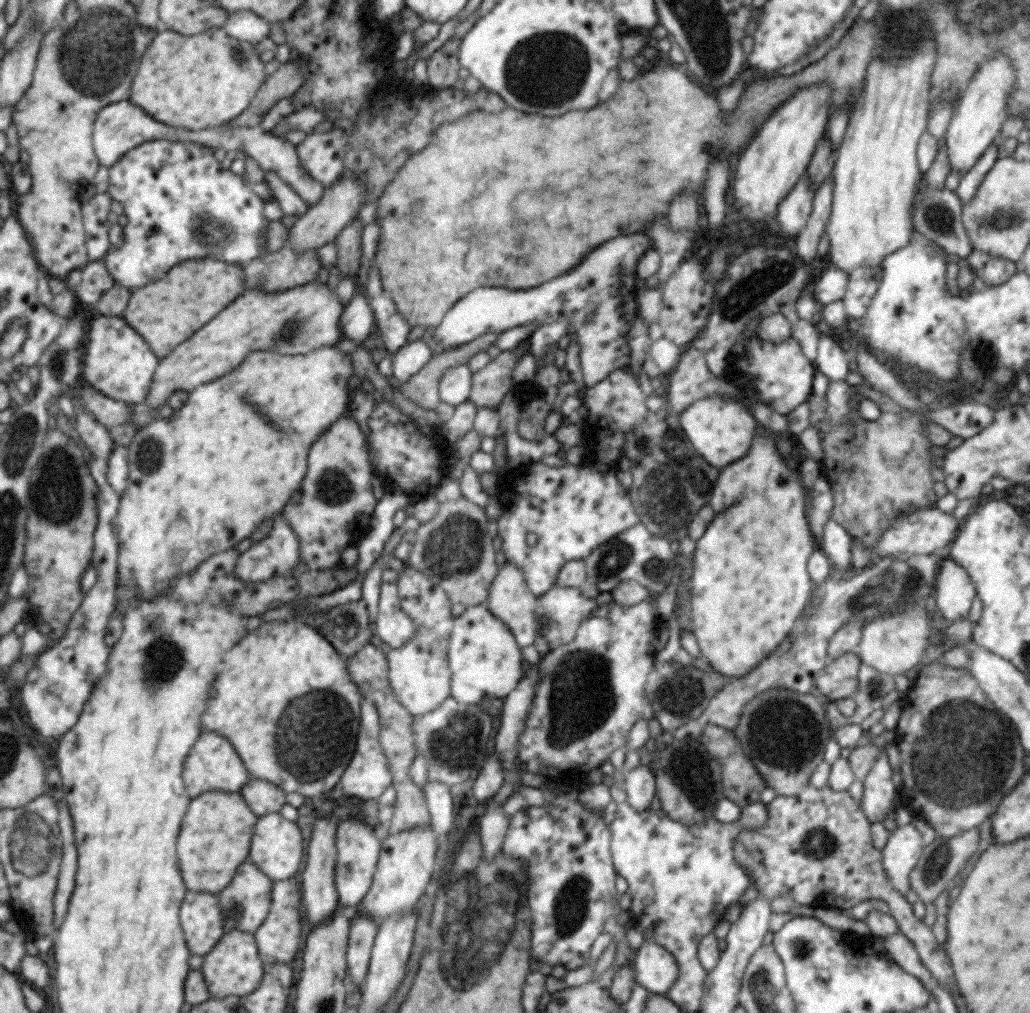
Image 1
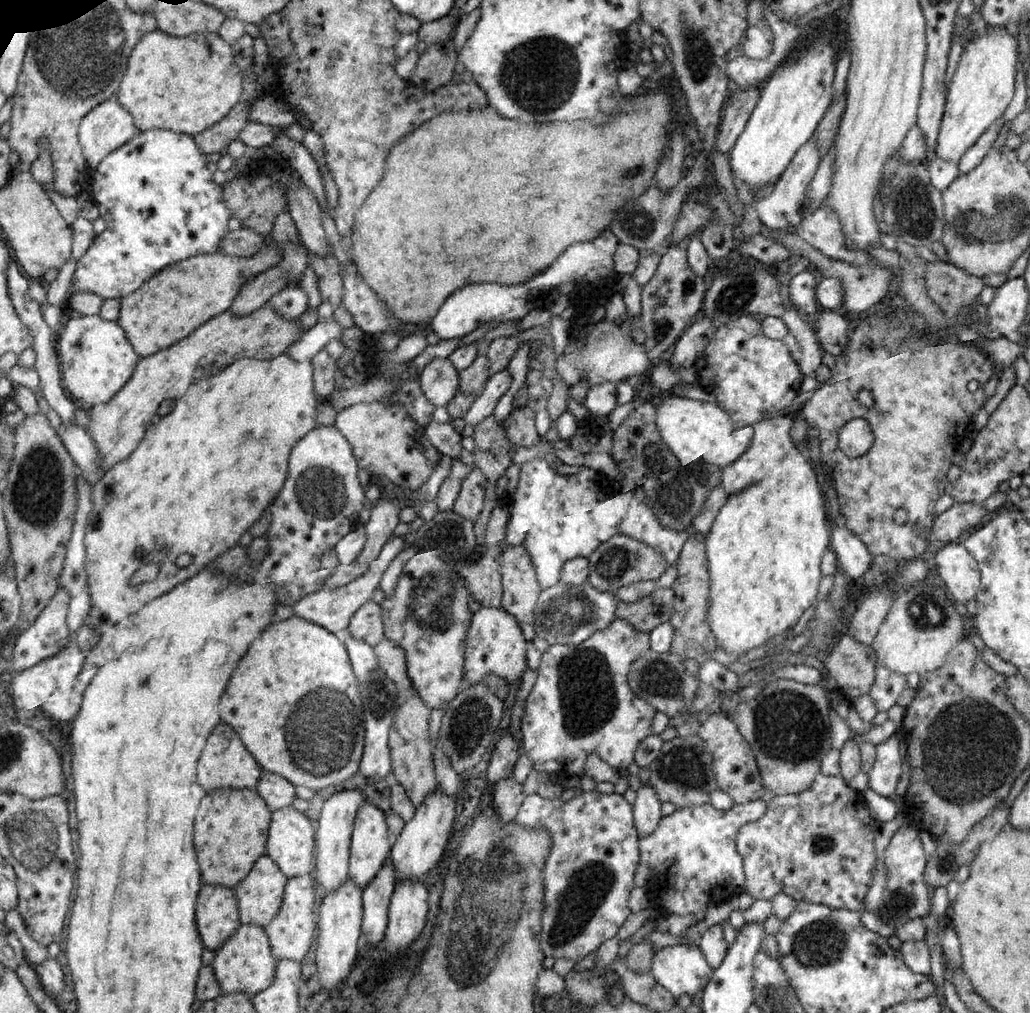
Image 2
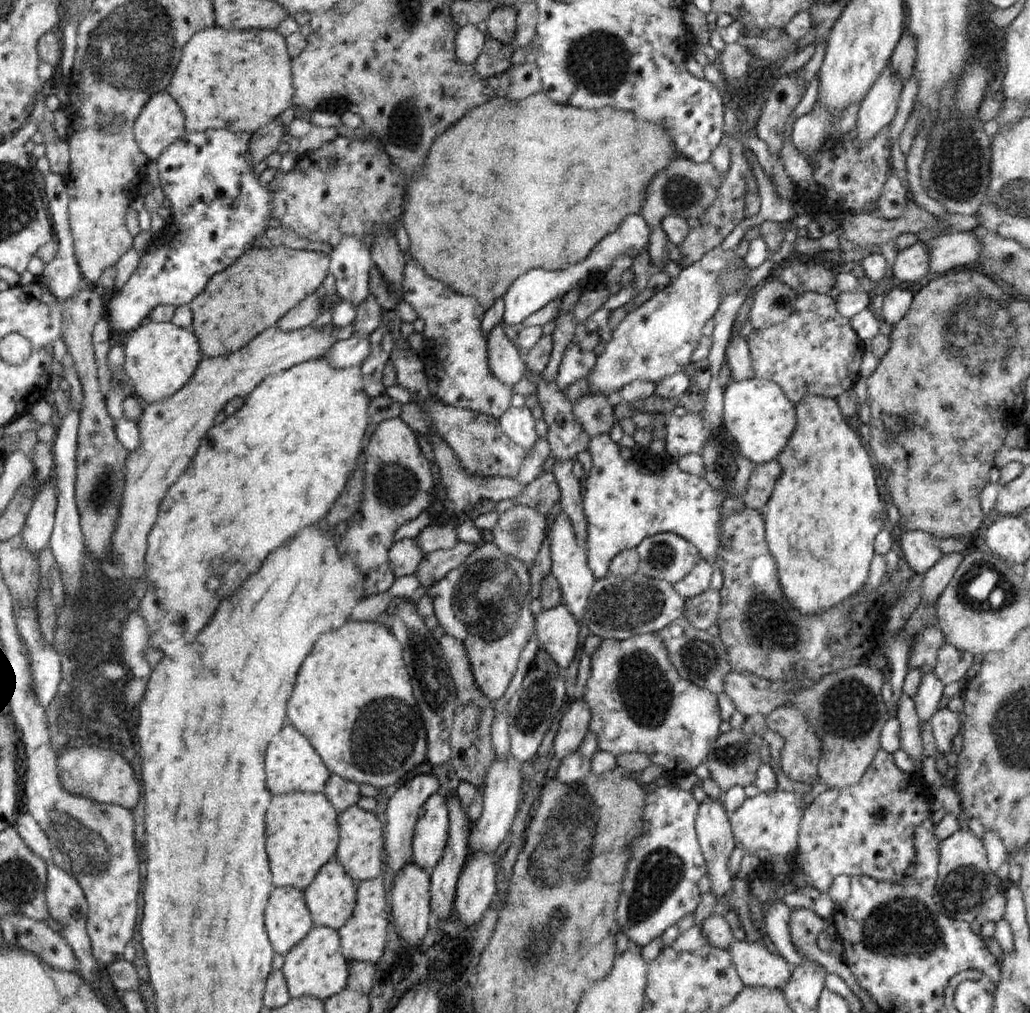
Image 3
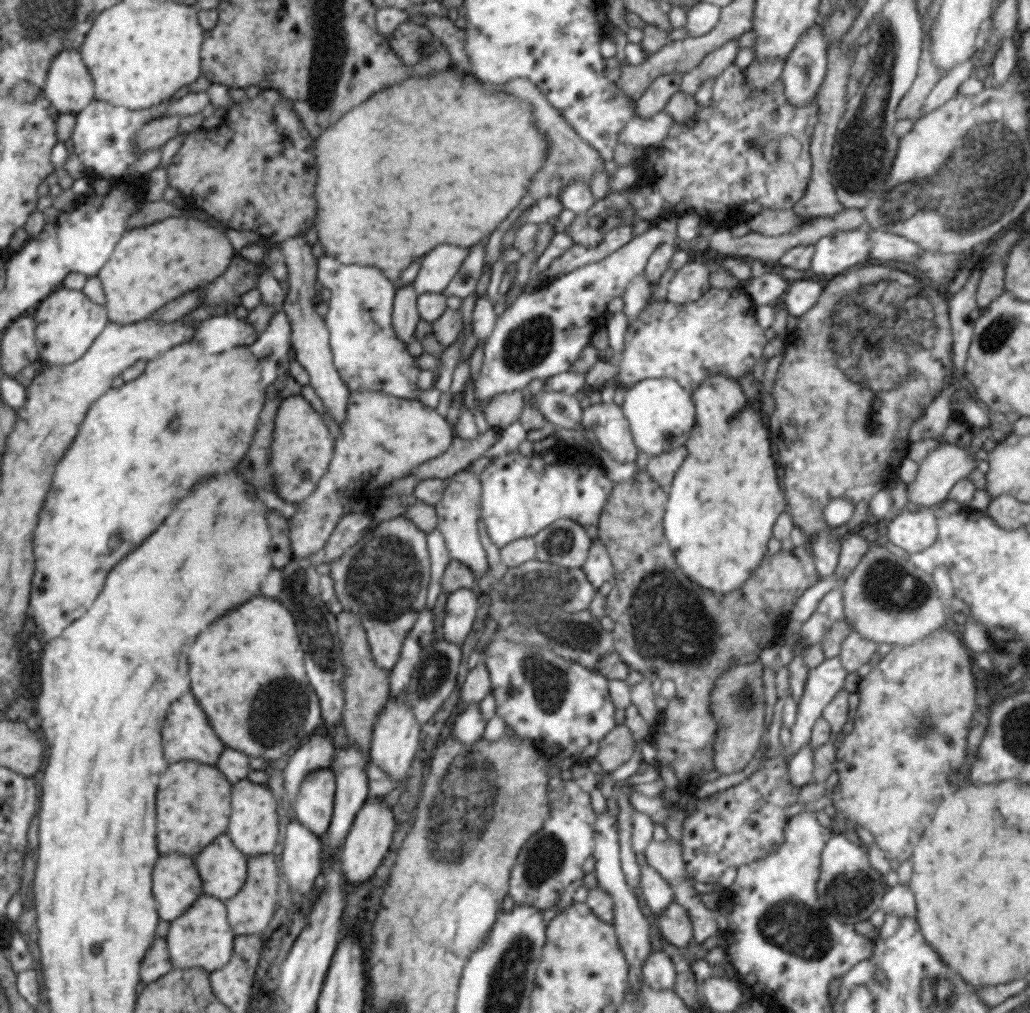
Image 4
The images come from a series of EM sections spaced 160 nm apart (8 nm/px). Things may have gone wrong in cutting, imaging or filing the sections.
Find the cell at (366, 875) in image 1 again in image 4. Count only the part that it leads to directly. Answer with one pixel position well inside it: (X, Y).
(315, 808)

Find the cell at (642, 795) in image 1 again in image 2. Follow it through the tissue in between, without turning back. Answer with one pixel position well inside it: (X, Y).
(648, 810)

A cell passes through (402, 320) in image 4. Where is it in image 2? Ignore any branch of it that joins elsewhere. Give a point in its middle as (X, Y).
(440, 382)

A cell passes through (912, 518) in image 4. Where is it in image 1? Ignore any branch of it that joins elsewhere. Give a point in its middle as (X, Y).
(955, 593)

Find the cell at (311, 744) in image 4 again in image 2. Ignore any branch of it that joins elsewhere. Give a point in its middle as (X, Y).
(336, 820)

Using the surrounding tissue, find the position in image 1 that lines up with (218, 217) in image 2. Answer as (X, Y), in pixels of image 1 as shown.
(229, 213)

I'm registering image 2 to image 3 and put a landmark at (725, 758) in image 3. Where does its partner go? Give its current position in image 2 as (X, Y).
(661, 769)

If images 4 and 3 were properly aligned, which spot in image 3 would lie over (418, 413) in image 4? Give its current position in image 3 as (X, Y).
(513, 433)

